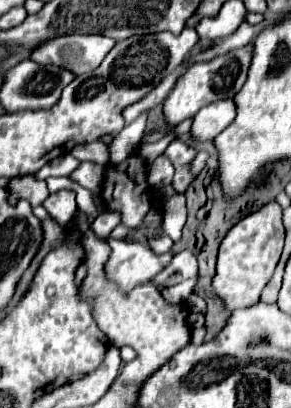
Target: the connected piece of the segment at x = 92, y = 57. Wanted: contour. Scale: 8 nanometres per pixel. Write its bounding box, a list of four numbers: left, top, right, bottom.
[29,35,115,75]

